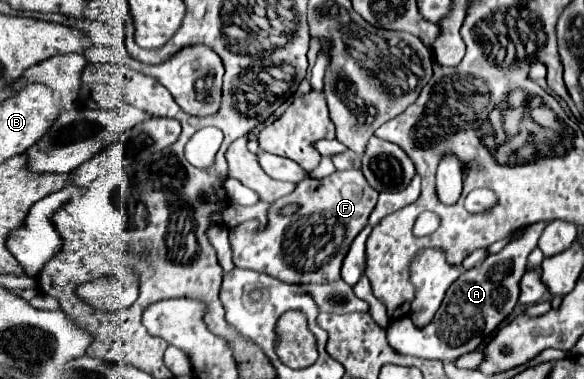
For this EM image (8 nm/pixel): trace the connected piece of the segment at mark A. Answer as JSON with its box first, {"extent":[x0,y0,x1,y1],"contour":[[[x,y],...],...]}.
{"extent":[387,222,549,362],"contour":[[[549,222],[531,224],[519,238],[513,238],[499,254],[487,256],[479,266],[463,272],[449,286],[443,304],[429,326],[417,328],[409,316],[391,320],[387,328],[389,344],[401,354],[441,362],[455,362],[459,356],[477,350],[483,344],[485,336],[491,334],[505,318],[513,314],[519,296],[519,280],[527,270],[527,256],[537,246],[537,240],[547,224]]]}

